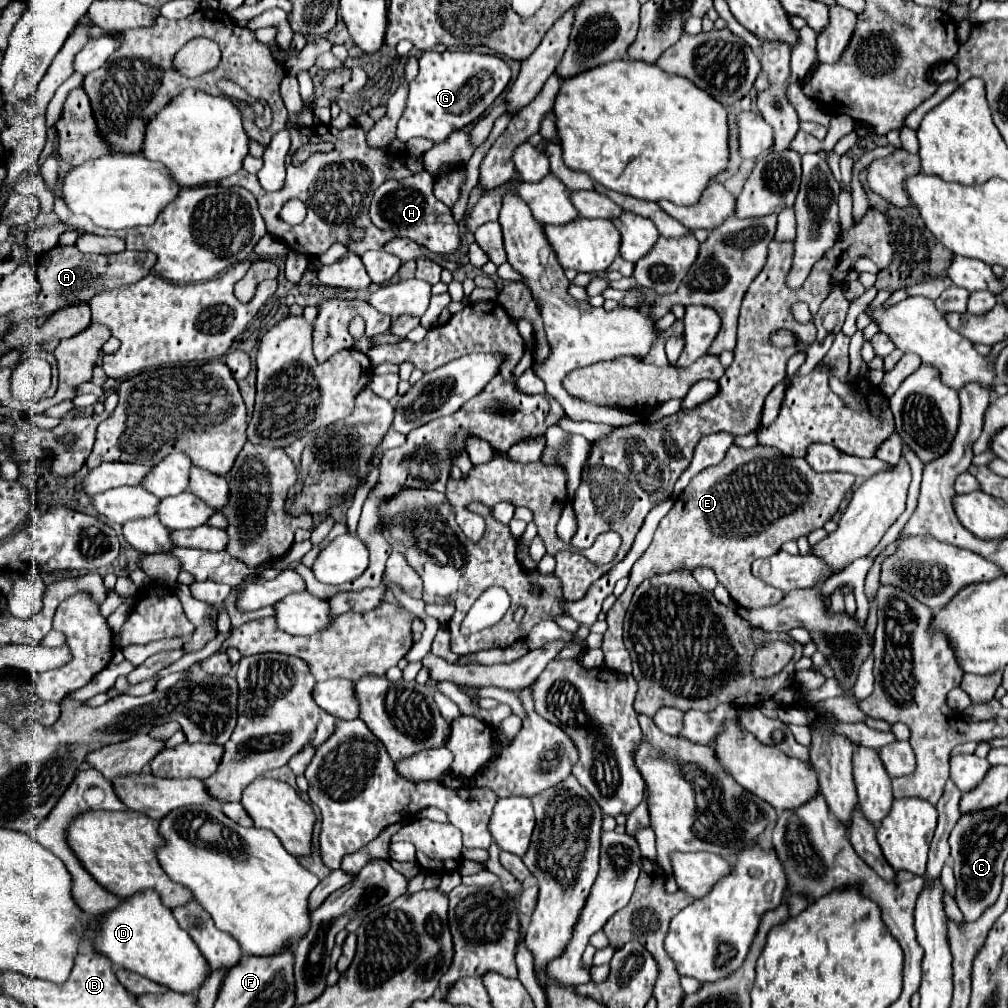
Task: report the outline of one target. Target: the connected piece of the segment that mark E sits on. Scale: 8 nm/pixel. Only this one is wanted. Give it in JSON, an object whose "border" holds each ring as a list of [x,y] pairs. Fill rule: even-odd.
{"border":[[[731,446],[723,462],[705,468],[689,482],[669,514],[659,522],[649,548],[633,564],[625,592],[607,612],[609,628],[603,640],[605,664],[617,672],[631,672],[631,658],[623,644],[623,618],[637,586],[655,574],[709,566],[739,606],[765,608],[779,604],[785,594],[751,574],[753,560],[771,556],[779,552],[783,542],[797,540],[821,528],[839,510],[853,482],[853,474],[819,474],[805,458],[783,456],[771,446],[755,446],[751,450]]]}

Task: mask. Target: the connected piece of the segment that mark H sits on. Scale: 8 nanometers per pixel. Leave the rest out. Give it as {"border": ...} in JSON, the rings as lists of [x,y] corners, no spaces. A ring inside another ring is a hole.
{"border":[[[419,172],[403,180],[387,180],[373,192],[369,216],[381,230],[395,230],[399,236],[409,238],[429,252],[449,254],[459,248],[459,226],[451,214],[451,208],[433,196],[433,176]]]}

